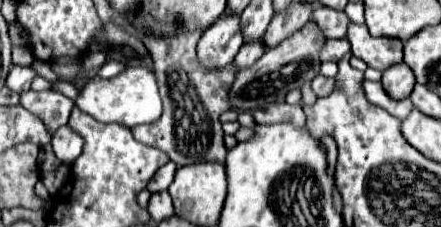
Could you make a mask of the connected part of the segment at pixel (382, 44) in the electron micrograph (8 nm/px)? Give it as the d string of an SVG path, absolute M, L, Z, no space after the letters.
M349 23L347 39L351 43L353 55L363 59L369 67L385 71L387 67L403 61L403 41L389 37L371 37L365 25Z

